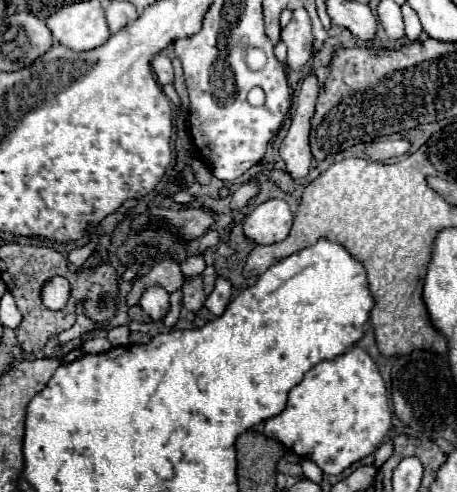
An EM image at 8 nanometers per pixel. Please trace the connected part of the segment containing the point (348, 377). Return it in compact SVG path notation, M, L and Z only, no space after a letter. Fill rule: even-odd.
M352 346L346 354L316 364L298 388L302 388L302 404L294 408L292 388L286 408L264 422L264 434L316 462L324 474L340 474L386 440L392 426L386 386L374 360L362 348Z

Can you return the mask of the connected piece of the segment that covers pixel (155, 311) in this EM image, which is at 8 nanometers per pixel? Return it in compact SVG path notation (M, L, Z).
M150 286L140 298L140 306L154 322L160 322L170 310L170 296L162 286Z

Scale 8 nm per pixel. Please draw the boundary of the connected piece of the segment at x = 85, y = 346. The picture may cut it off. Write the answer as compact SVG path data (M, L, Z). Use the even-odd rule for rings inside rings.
M92 338L92 340L78 344L76 348L84 354L100 354L100 352L108 352L112 348L112 344L106 338Z

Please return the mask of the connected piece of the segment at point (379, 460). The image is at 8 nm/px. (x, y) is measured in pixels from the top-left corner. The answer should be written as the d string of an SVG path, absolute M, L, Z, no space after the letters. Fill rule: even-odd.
M386 440L386 442L376 450L376 454L374 454L374 464L380 468L380 466L392 456L392 452L394 452L394 442L392 442L392 440Z

